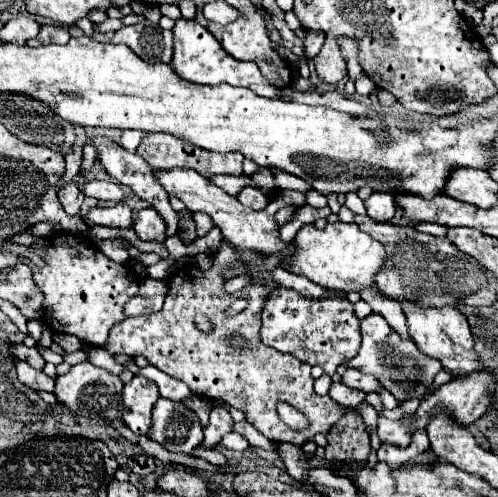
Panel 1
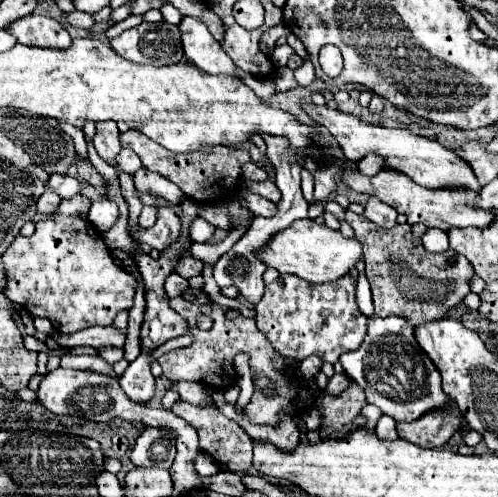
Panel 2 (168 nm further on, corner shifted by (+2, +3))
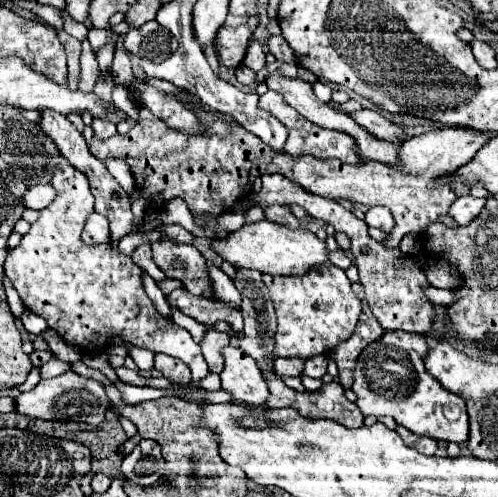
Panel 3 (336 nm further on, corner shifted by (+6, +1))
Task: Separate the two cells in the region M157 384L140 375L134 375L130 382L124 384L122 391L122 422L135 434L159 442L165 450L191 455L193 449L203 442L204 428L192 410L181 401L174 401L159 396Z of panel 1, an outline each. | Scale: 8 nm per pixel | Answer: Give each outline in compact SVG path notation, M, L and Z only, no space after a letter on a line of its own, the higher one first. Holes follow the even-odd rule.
M134 375L130 382L124 384L122 391L122 422L135 434L146 436L151 429L152 411L159 395L155 382Z
M159 396L152 411L150 432L147 432L145 437L149 438L149 441L159 442L169 452L183 452L183 454L191 455L193 449L198 448L203 442L204 428L199 422L194 412L186 408L181 401Z

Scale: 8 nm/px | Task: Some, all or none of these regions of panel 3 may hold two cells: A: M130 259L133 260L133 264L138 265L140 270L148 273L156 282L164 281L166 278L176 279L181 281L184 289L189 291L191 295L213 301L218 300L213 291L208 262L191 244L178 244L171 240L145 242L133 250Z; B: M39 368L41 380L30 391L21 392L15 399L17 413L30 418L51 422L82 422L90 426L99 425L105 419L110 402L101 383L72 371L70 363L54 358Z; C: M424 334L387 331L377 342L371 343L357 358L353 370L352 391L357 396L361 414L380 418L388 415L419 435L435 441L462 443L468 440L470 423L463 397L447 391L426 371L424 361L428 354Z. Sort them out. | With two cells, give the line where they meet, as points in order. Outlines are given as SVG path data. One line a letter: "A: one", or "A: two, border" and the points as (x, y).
A: two, border (152, 242), (152, 261), (166, 277)
B: two, border (71, 369), (69, 368), (58, 375), (41, 380)
C: one

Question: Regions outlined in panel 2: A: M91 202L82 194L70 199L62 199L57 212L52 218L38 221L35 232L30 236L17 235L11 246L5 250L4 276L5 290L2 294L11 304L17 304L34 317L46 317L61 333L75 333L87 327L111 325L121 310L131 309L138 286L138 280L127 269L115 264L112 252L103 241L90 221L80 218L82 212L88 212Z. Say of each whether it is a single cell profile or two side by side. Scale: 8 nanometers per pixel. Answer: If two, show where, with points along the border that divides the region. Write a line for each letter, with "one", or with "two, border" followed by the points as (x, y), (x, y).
A: one

